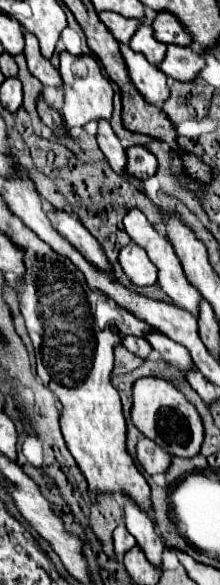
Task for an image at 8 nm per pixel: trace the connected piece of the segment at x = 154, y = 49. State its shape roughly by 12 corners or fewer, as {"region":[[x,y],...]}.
{"region":[[147,25],[135,31],[129,47],[149,63],[163,61],[167,45],[155,39]]}

